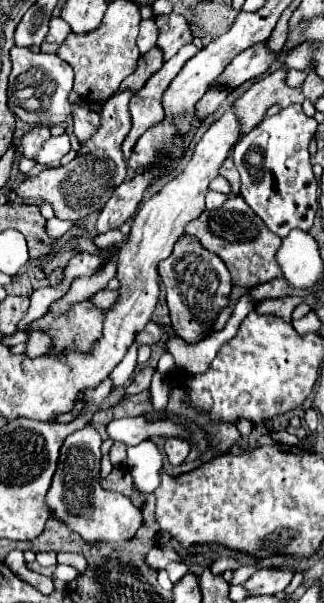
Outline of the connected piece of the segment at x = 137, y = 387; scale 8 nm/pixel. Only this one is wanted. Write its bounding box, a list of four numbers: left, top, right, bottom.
[125,368,155,396]

